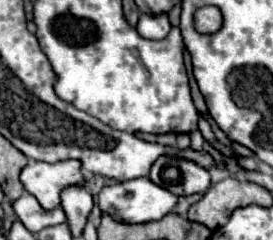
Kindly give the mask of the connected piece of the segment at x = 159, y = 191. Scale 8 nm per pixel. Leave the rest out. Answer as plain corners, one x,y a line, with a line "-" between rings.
138,177
130,181
122,181
110,187
104,187
100,191
100,207
102,213
110,213
114,219
124,223
146,223
146,221
158,221
166,213
170,213
176,205
178,197
158,185
154,185
148,177

